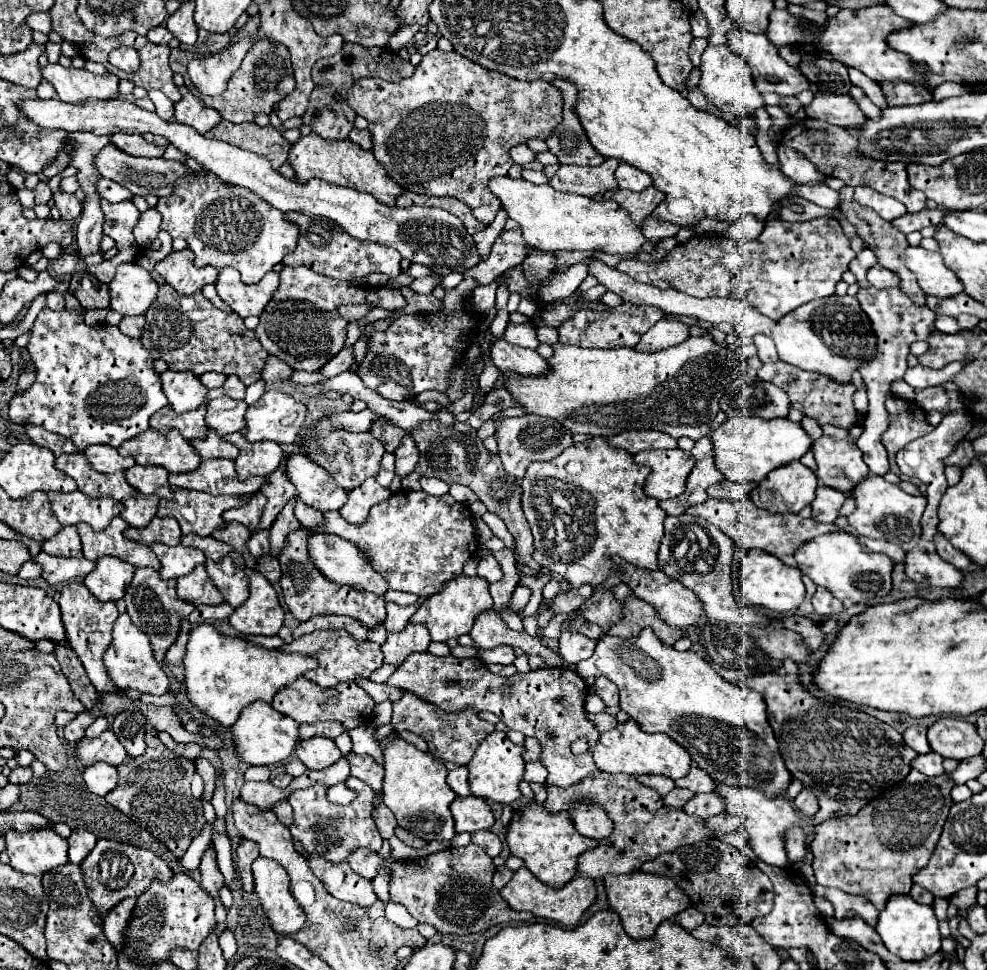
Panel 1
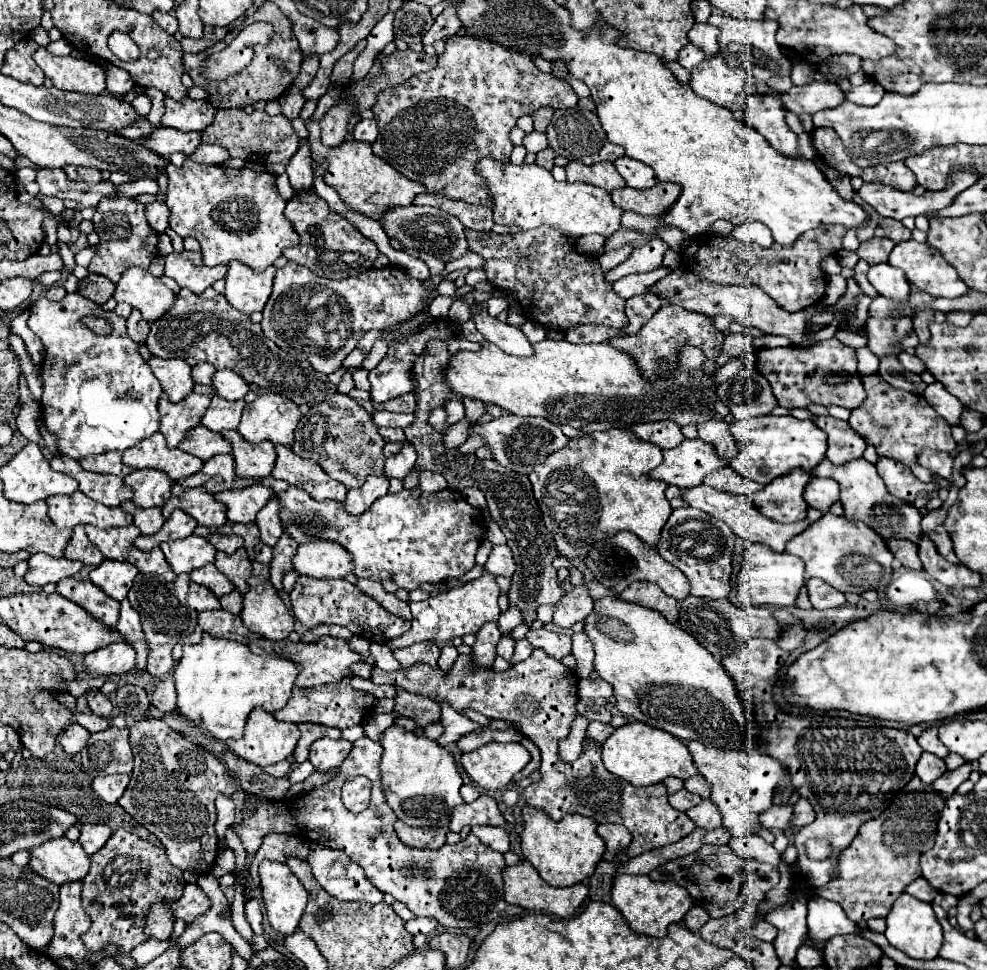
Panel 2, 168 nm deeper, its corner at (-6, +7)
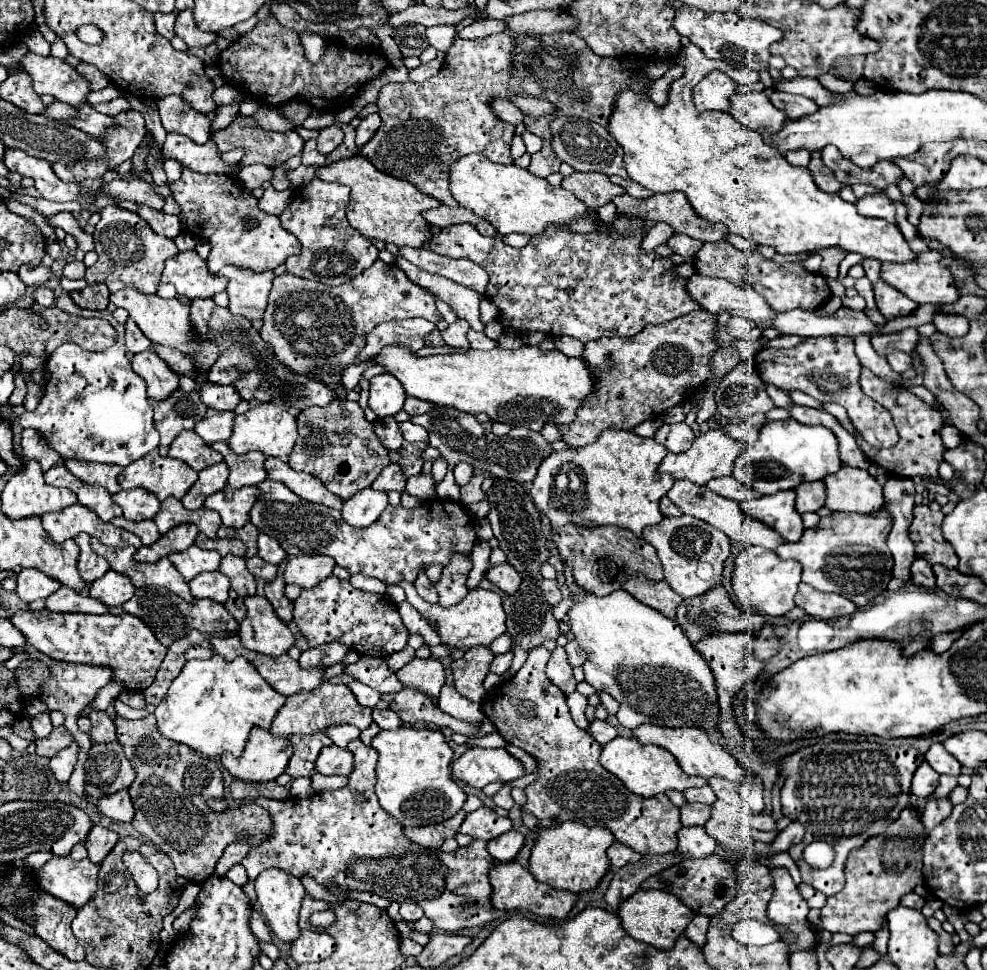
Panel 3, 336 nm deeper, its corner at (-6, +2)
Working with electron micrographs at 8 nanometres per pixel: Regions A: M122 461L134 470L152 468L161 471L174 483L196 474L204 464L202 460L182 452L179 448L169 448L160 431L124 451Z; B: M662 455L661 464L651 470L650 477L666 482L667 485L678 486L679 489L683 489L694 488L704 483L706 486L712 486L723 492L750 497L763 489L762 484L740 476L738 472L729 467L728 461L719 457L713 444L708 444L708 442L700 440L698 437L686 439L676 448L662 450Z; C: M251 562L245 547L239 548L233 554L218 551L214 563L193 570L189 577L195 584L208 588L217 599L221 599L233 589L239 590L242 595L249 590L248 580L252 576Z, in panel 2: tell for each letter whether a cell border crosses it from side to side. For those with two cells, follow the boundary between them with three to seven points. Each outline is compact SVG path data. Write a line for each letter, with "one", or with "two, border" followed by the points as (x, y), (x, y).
A: one
B: two, border (727, 465), (711, 471), (703, 479), (704, 482)
C: two, border (214, 562), (214, 565), (235, 588)

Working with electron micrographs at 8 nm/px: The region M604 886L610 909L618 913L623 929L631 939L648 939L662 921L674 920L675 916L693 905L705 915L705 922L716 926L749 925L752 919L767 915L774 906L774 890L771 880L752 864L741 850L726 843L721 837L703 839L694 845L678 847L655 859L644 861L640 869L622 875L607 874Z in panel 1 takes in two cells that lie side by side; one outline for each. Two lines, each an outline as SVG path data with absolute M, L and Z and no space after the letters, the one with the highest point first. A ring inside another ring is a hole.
M721 837L703 839L694 845L663 853L644 861L640 870L674 879L690 904L698 908L705 915L705 922L711 925L749 925L755 917L769 914L774 906L774 890L769 877L754 866L741 850Z
M640 869L622 875L607 874L604 876L604 886L610 909L618 913L623 929L631 939L653 937L662 921L674 920L679 912L691 906L687 895L674 879Z

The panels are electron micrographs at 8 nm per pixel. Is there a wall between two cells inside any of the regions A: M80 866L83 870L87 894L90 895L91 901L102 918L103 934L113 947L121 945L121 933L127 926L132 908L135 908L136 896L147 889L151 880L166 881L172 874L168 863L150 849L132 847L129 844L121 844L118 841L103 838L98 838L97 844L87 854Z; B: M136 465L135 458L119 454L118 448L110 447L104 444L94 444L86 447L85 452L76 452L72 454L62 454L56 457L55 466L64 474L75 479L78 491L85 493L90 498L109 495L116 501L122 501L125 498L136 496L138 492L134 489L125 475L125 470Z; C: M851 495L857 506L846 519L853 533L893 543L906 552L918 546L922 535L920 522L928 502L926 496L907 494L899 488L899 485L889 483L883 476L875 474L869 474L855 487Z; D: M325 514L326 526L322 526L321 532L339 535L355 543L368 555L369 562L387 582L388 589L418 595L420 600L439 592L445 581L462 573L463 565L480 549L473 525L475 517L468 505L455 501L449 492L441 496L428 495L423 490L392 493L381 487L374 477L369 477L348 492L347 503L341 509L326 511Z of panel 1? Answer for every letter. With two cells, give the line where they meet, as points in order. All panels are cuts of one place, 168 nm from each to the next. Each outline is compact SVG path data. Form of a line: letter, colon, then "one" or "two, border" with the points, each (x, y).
A: two, border (135, 898), (126, 896), (108, 909), (103, 914), (103, 917)
B: two, border (84, 452), (86, 459), (96, 470), (101, 472), (124, 470)
C: one
D: two, border (392, 493), (376, 504), (361, 524), (352, 524), (338, 512), (339, 510)

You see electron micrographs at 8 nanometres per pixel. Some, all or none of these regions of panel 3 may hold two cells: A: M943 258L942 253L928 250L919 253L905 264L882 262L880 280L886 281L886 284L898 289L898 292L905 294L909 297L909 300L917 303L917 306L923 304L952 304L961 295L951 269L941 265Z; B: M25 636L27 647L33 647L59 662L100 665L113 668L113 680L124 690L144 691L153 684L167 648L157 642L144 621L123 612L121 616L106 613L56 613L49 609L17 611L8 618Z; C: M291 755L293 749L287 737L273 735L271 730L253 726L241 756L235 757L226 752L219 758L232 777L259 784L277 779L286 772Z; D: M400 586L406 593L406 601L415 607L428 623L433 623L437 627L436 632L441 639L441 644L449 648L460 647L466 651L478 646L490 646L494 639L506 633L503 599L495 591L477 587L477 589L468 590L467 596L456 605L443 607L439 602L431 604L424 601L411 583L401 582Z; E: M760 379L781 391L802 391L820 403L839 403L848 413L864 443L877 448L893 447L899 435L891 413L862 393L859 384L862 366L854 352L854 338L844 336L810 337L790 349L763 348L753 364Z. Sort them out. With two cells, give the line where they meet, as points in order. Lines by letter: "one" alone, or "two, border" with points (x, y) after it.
A: one
B: one
C: one
D: one
E: one

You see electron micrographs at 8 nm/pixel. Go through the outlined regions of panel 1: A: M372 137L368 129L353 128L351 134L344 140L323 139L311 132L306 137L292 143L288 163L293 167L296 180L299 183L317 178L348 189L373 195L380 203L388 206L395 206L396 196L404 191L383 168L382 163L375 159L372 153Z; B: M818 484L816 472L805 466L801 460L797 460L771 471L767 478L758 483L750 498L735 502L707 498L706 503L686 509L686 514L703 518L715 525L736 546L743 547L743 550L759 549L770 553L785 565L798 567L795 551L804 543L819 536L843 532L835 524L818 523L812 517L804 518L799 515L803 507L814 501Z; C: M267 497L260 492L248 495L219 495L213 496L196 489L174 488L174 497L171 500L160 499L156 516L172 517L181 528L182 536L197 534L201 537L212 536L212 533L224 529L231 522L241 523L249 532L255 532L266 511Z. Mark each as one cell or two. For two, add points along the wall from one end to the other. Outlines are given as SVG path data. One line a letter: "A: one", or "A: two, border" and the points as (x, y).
A: two, border (347, 138), (364, 149), (371, 150)
B: two, border (750, 497), (757, 506), (766, 510), (798, 512)
C: two, border (254, 494), (244, 504), (228, 508), (222, 514), (221, 516), (225, 524)

